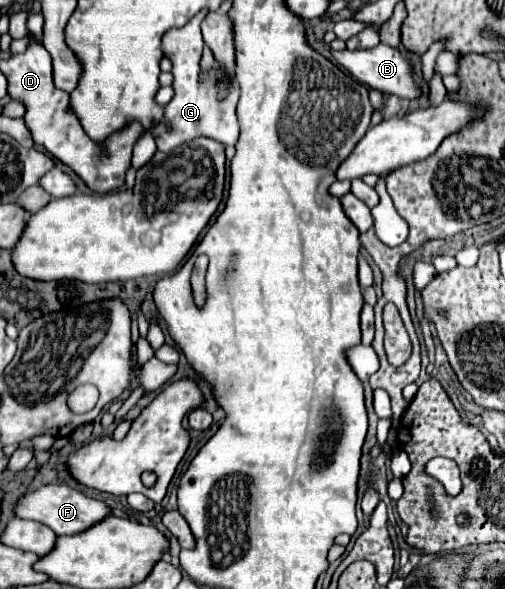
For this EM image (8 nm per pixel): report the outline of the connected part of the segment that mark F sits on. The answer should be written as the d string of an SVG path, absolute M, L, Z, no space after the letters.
M54 484L54 486L42 486L34 492L26 492L16 506L18 518L28 518L28 520L38 520L46 526L50 526L58 536L72 536L88 530L90 526L96 526L98 522L106 520L112 516L112 508L106 502L88 498L86 494L64 486L64 484Z

